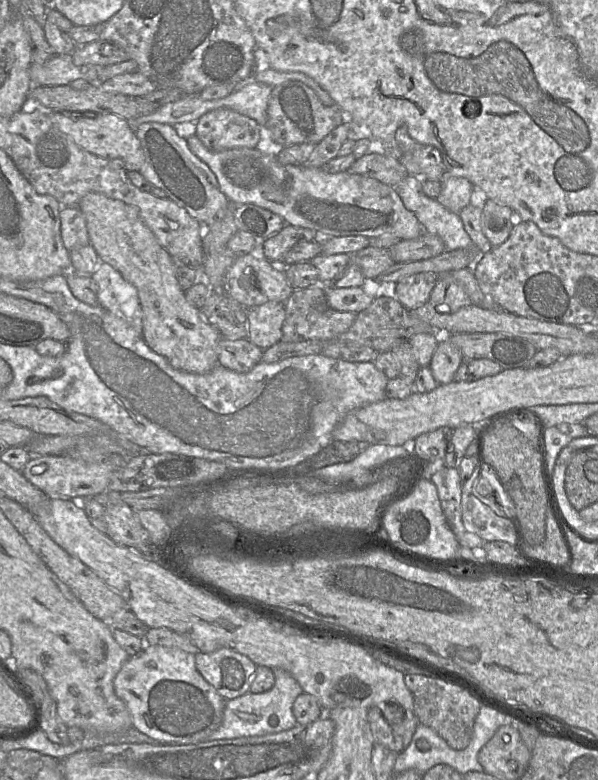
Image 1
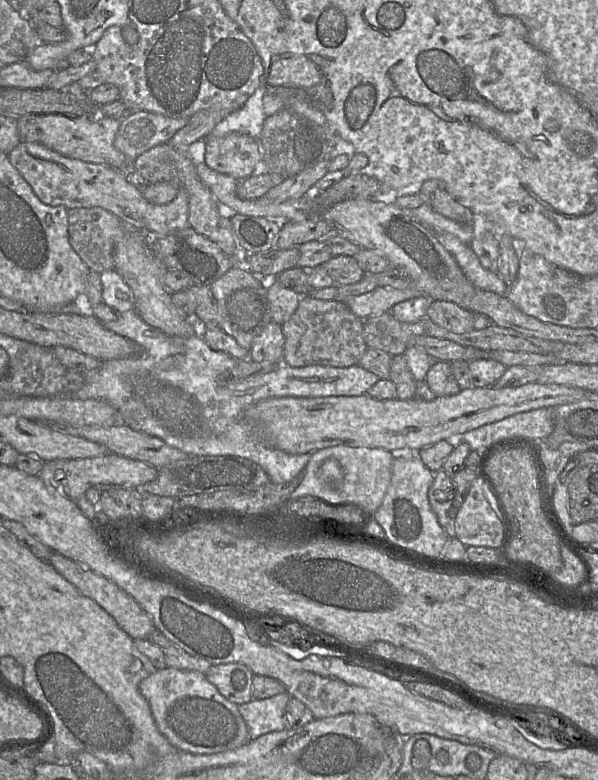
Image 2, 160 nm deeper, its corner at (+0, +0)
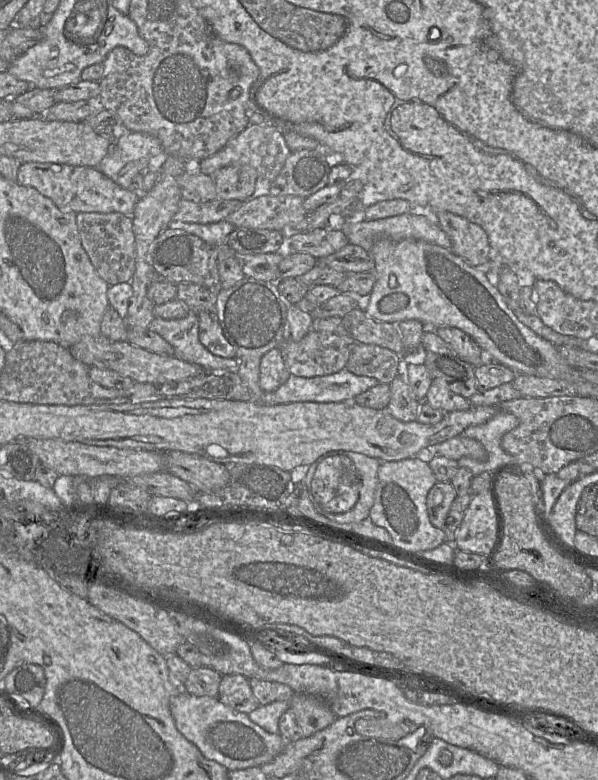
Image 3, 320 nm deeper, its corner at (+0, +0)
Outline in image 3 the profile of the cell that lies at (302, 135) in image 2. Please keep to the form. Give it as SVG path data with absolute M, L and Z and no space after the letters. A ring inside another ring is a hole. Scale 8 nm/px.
M324 147L291 152L281 172L270 184L270 195L294 195L306 199L328 184L331 168Z

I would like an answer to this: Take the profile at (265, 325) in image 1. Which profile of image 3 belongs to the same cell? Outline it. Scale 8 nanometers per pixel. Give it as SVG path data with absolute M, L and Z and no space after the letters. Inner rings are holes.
M278 347L265 353L260 361L259 385L264 392L273 392L291 376Z

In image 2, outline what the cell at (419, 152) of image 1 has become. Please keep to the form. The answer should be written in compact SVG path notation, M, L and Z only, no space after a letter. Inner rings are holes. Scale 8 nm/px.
M431 179L423 182L420 193L425 203L446 218L465 225L472 224L473 212L448 193L442 180Z

